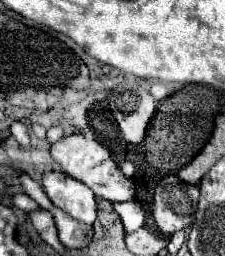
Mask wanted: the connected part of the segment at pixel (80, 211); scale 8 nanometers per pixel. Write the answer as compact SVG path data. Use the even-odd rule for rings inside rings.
M57 169L45 171L41 183L55 207L59 207L69 217L85 225L93 225L97 217L97 205L95 205L95 195L89 187L77 183L75 179L69 179Z

